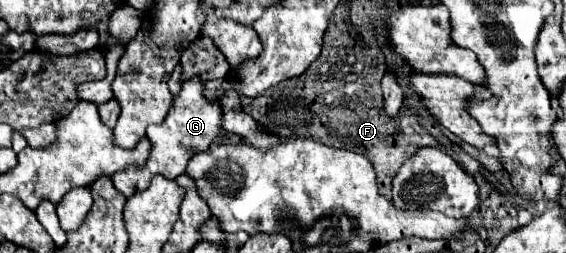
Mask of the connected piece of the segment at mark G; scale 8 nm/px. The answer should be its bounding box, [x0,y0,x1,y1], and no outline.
[113,79,221,197]

